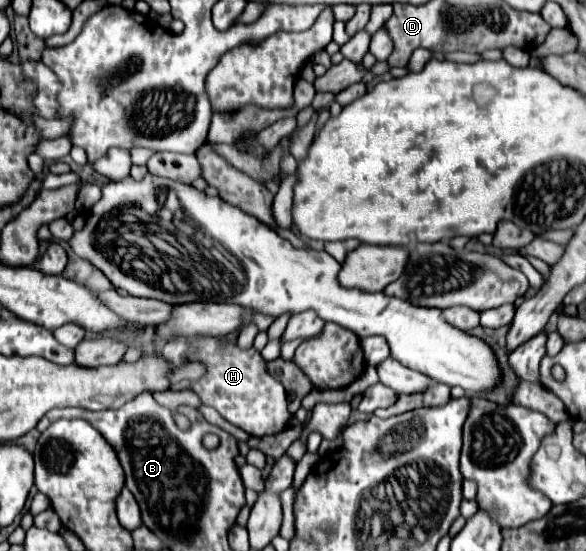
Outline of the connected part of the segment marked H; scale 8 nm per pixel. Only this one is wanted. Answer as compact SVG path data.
M215 337L193 341L193 347L197 347L197 353L191 353L191 357L207 365L207 375L193 383L193 391L201 397L203 405L215 407L221 417L243 429L249 437L275 435L289 427L293 415L287 409L285 389L267 373L265 359L257 349L221 345Z

